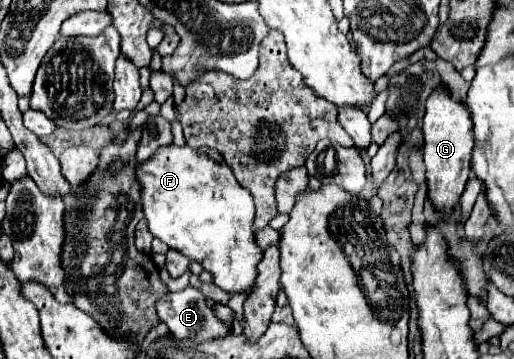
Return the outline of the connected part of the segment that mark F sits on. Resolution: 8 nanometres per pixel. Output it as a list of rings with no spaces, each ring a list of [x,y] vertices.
[[[168,145],[168,147],[162,147],[162,149],[154,155],[154,159],[138,165],[136,177],[138,177],[140,185],[142,185],[144,217],[146,217],[146,221],[148,221],[150,233],[152,233],[156,239],[164,241],[170,249],[174,249],[174,251],[190,257],[190,261],[198,261],[198,263],[212,275],[212,283],[214,283],[216,287],[220,287],[222,291],[226,291],[226,293],[252,293],[252,291],[254,291],[256,275],[258,275],[256,265],[262,261],[262,249],[260,249],[258,243],[256,243],[256,233],[254,233],[254,225],[252,225],[252,223],[254,223],[254,201],[252,201],[252,197],[250,197],[250,191],[246,191],[246,189],[242,189],[242,185],[238,185],[236,177],[230,173],[230,167],[222,161],[222,155],[220,155],[218,151],[208,149],[208,147],[206,147],[206,149],[192,149],[192,147],[188,147],[188,145],[184,145],[184,147]]]

